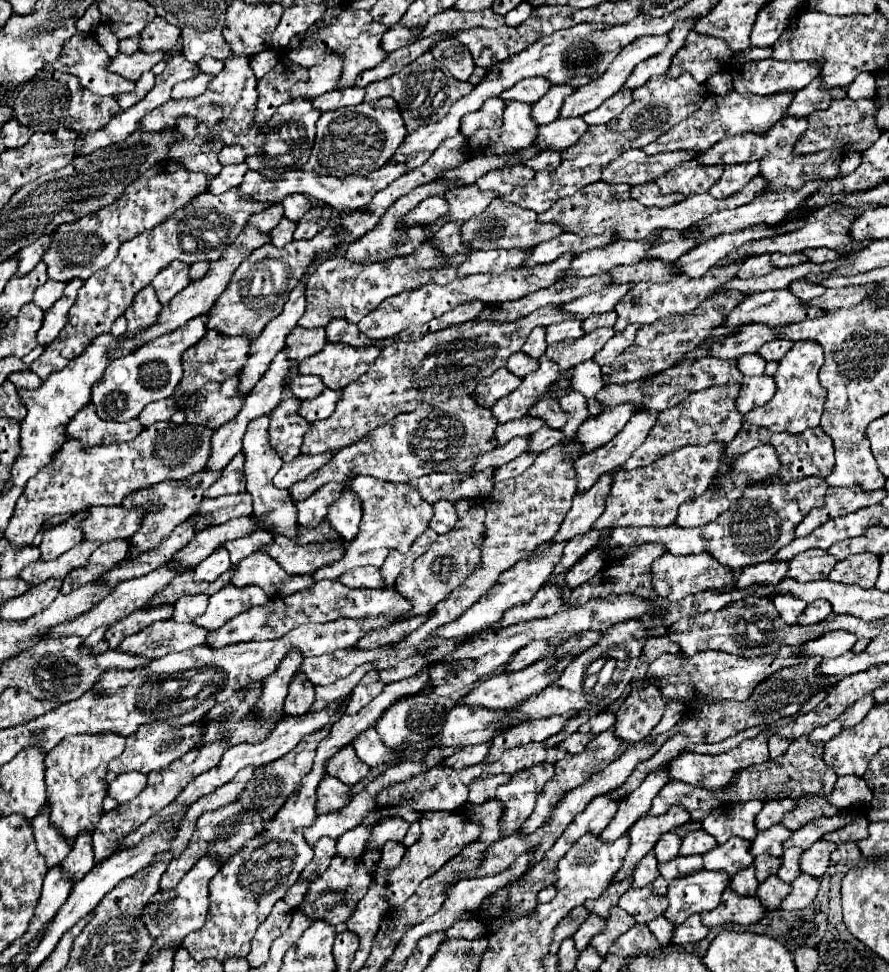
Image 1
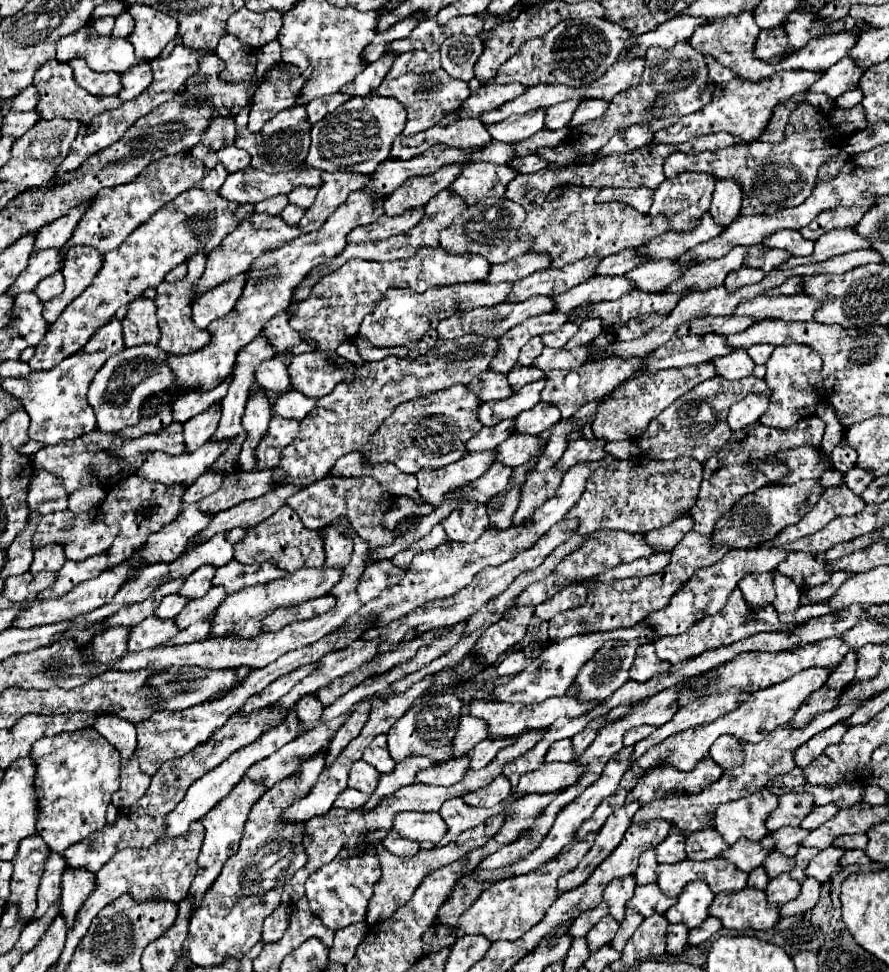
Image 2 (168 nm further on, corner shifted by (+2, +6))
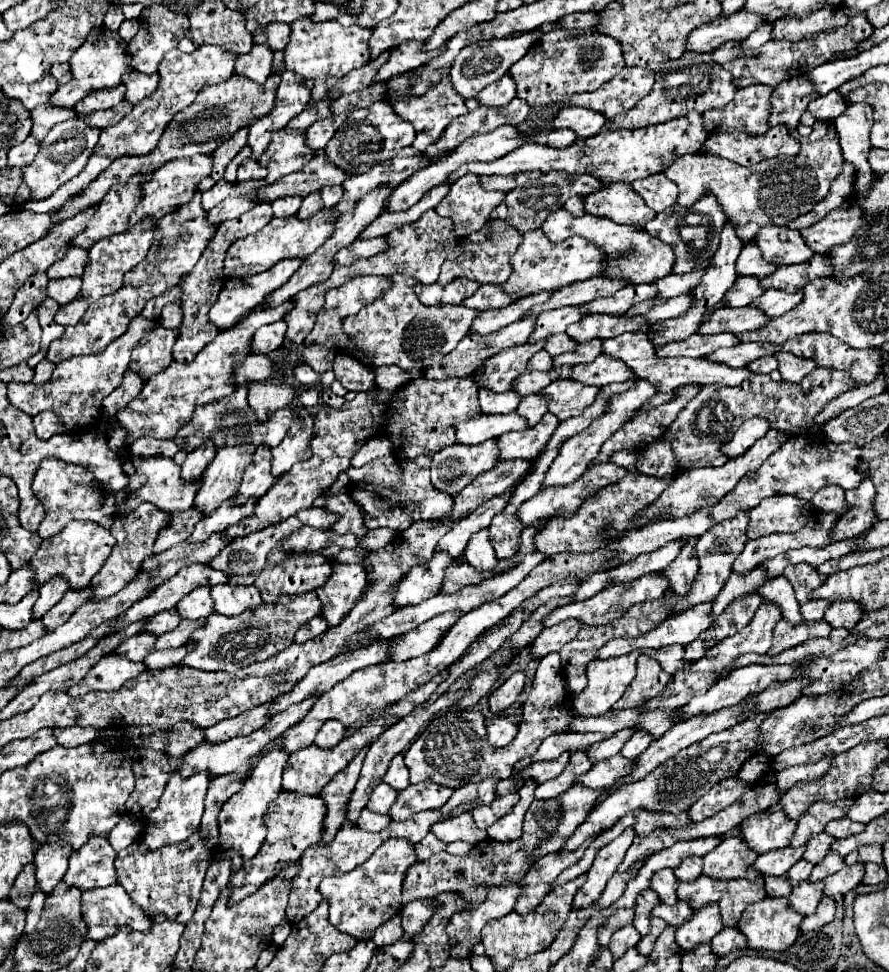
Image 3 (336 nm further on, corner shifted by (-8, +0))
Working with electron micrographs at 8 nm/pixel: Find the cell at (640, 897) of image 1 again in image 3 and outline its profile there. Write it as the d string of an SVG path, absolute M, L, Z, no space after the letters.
M678 902L676 906L666 906L666 904L658 904L654 910L652 910L652 916L658 916L662 920L666 920L670 926L674 928L680 928L686 920L690 920L690 916L694 914L694 910L686 904L686 902Z

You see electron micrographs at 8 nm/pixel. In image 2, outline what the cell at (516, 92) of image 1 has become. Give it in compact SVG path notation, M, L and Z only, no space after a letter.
M506 84L506 86L488 86L488 88L480 88L478 92L474 92L466 102L464 102L464 110L460 112L460 118L478 118L480 112L484 110L494 110L498 106L502 106L508 100L518 98L520 94L524 94L524 86L520 84Z

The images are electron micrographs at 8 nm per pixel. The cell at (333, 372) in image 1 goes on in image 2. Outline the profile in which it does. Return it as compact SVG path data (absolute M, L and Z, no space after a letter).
M310 352L298 354L292 358L288 372L292 378L292 388L300 390L306 396L322 398L334 390L344 378L354 374L358 364L348 362L342 356L326 354L326 352Z

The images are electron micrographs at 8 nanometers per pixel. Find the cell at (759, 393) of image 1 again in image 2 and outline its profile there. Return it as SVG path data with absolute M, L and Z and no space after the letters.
M748 394L748 398L736 402L730 406L728 424L732 430L740 430L752 422L756 422L766 410L770 400L764 398L764 394Z

